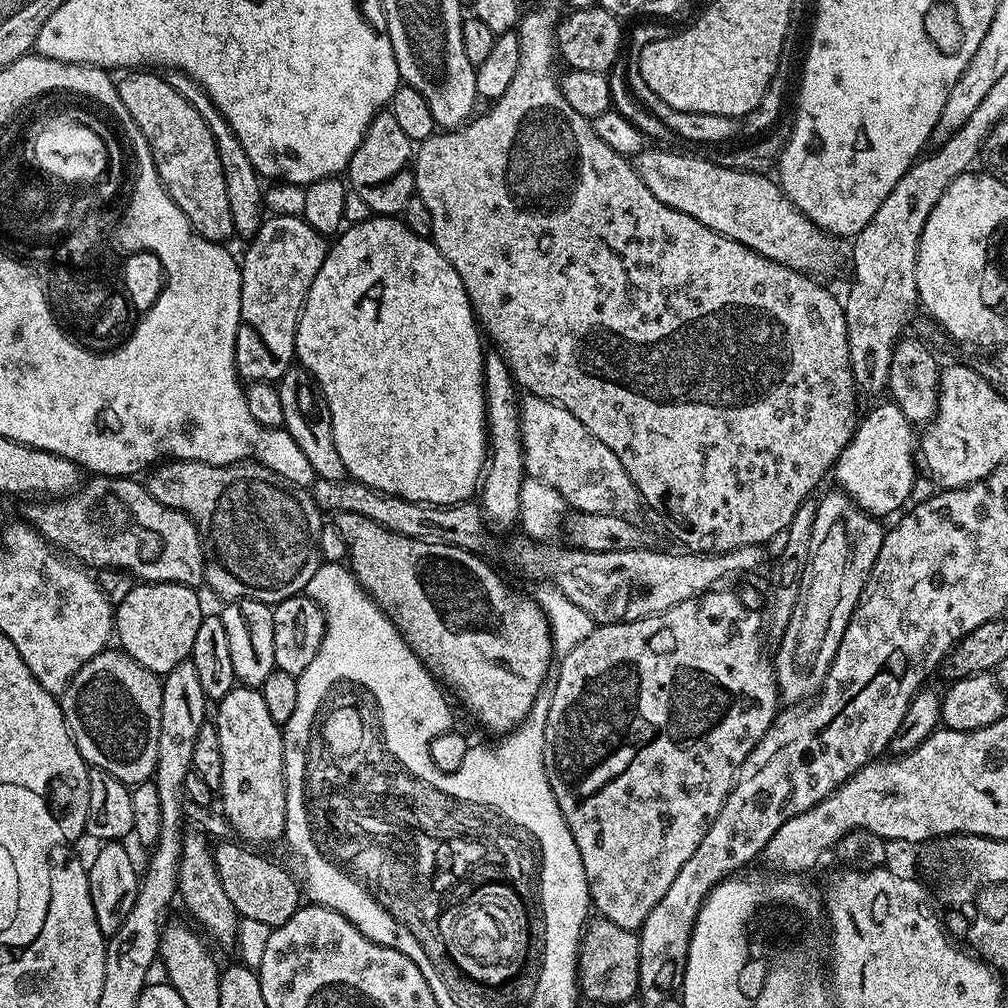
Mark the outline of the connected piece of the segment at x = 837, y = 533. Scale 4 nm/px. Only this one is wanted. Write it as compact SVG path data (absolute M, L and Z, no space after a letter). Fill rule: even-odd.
M833 490L819 497L798 602L794 606L794 614L790 614L784 637L778 642L777 648L780 649L776 656L774 652L776 690L785 705L796 706L807 702L823 686L834 662L838 642L846 632L864 583L868 581L868 575L882 550L886 528L880 524L883 523L862 511L845 492Z

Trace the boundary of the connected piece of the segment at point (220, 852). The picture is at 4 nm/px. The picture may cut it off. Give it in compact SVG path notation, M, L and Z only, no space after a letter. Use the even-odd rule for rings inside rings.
M232 842L217 843L214 855L218 882L222 882L222 890L226 890L230 902L234 902L238 915L242 918L254 918L258 922L266 922L266 926L272 929L282 926L282 922L290 922L290 918L294 918L294 914L302 906L302 888L298 880L296 885L295 878L282 865L259 856L256 853L258 851L251 847L240 842L228 843Z

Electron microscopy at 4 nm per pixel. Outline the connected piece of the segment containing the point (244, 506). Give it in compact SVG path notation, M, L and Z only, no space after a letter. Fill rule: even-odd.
M168 460L155 465L147 473L146 487L148 493L162 506L170 506L174 510L184 512L196 524L196 529L200 531L200 538L204 542L204 563L208 565L204 570L204 584L216 596L221 596L221 601L229 600L257 600L269 606L275 606L291 596L301 595L307 589L310 578L314 578L314 570L322 563L320 556L320 516L322 510L312 501L312 494L308 488L297 488L289 480L284 480L274 470L263 468L258 462L241 462L239 464L207 464L201 460Z

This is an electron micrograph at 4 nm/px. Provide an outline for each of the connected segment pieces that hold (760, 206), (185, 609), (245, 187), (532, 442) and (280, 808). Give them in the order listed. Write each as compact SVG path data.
M651 148L635 156L634 167L642 182L646 182L650 194L658 198L658 202L682 214L690 214L690 218L702 222L702 226L726 238L736 240L742 246L782 266L793 268L795 272L815 274L817 277L824 278L824 275L835 266L837 241L824 229L814 224L810 218L806 218L806 214L802 214L802 210L794 206L794 202L771 175L762 172L726 170L726 166L718 166L712 158L703 160L700 156L683 156L680 152L663 152L660 148Z
M137 583L114 608L114 636L120 639L119 647L146 670L157 674L174 670L191 657L198 626L204 621L206 609L200 605L200 594L184 584Z
M175 70L169 71L166 78L170 82L170 86L174 86L178 90L178 94L182 94L182 98L186 98L186 102L190 102L190 106L194 106L194 110L198 110L198 114L202 114L206 126L210 126L210 134L214 134L214 142L218 146L218 158L222 162L222 178L226 178L226 198L230 198L230 214L234 218L235 235L237 237L245 236L245 238L255 236L260 225L266 219L266 209L262 177L250 162L250 154L246 154L242 142L238 142L238 134L234 134L234 130L230 130L230 122L226 122L226 118L220 113L218 106L214 106L214 102L204 93L204 88L198 86L198 82L194 82L183 72Z
M531 394L525 395L520 400L520 450L524 453L525 473L533 480L541 480L550 486L554 486L554 490L558 490L558 494L562 494L565 505L577 513L585 512L586 514L608 514L627 517L632 514L630 512L634 511L636 507L641 507L640 491L634 486L630 474L626 474L626 466L622 466L622 462L618 462L614 450L610 450L605 444L598 442L598 438L594 438L594 434L590 434L590 430L586 430L586 426L582 426L582 422L578 422L578 418L574 418L574 414L570 414L570 410L566 410L554 400L547 400L541 396Z
M247 686L232 688L215 708L214 723L218 730L218 742L222 742L219 807L241 841L252 846L276 839L279 841L286 826L284 733L281 725L270 718L266 701L259 690Z

